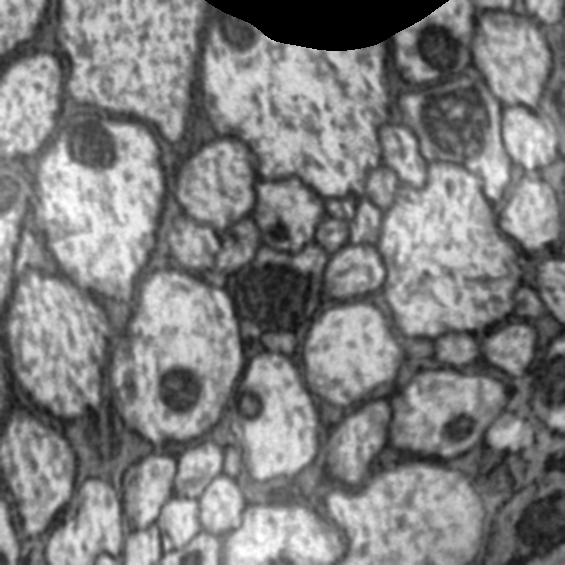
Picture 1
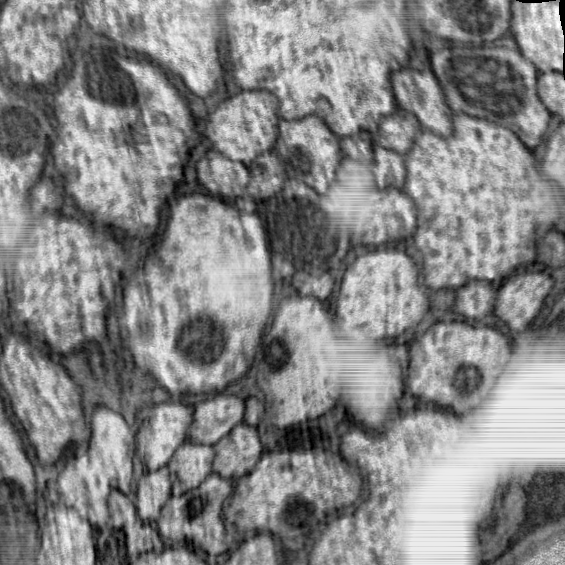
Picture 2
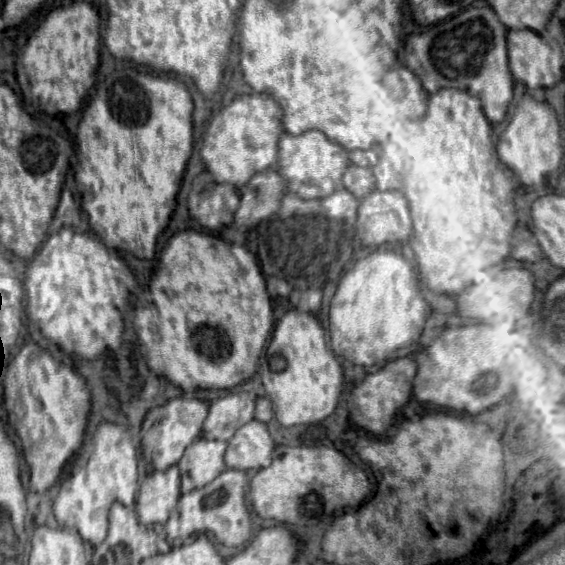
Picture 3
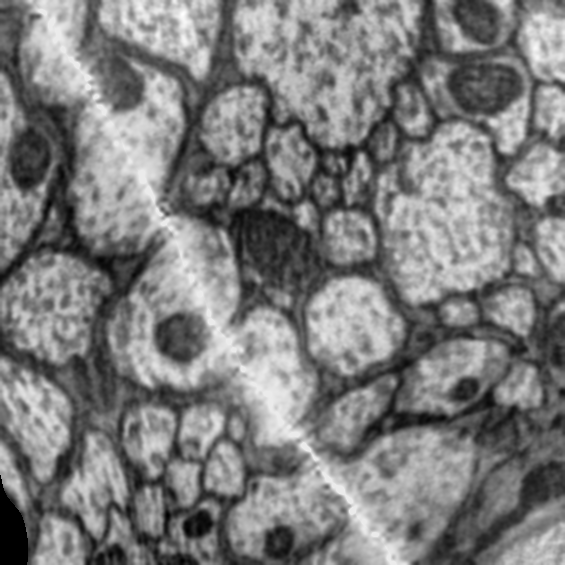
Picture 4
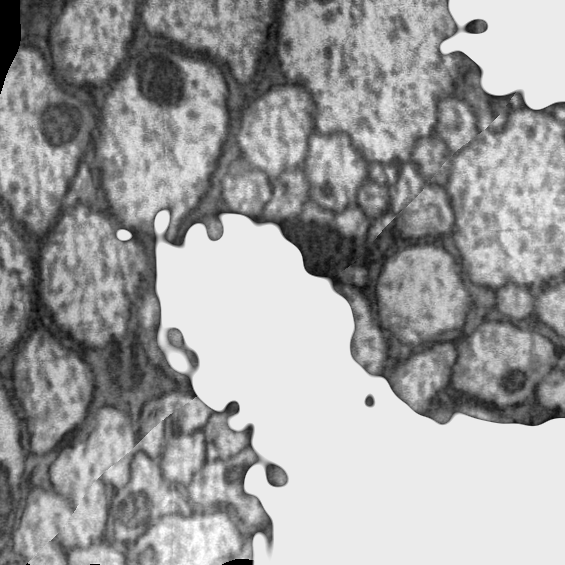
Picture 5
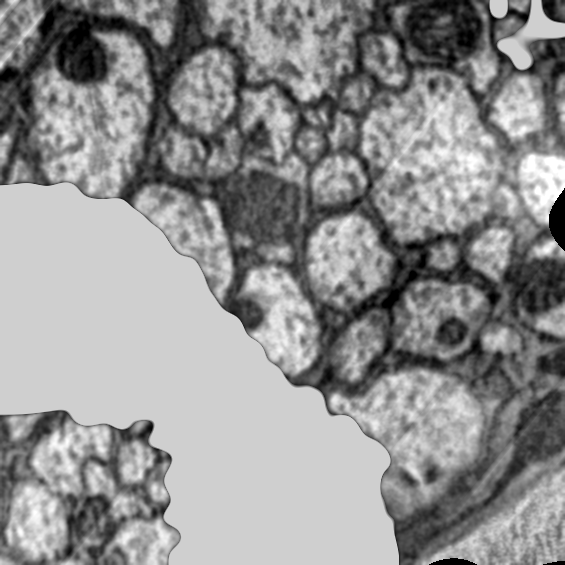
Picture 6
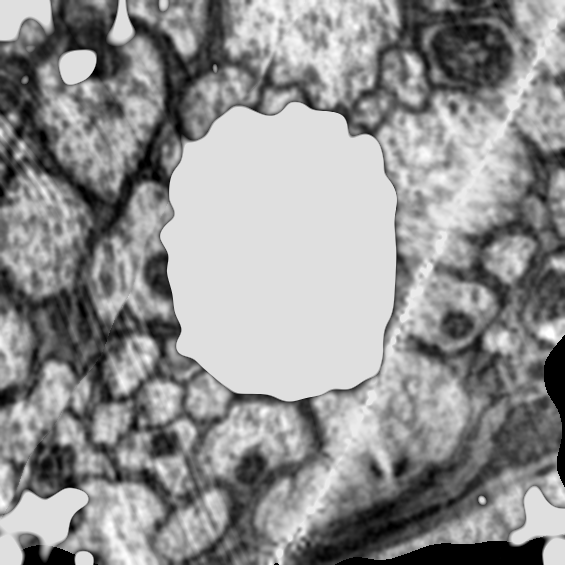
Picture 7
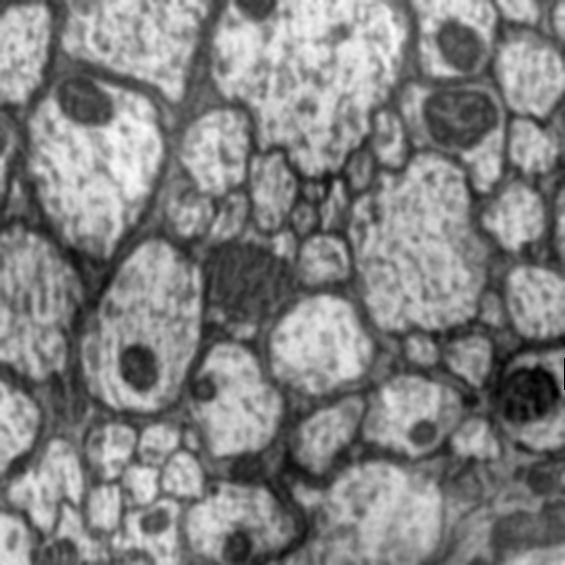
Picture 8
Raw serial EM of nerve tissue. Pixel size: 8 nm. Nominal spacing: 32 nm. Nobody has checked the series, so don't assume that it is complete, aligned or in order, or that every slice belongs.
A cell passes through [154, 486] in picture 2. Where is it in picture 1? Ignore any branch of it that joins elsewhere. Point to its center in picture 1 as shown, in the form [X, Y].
[142, 550]

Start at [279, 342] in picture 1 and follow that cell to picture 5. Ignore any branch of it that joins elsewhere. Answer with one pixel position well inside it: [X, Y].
[358, 275]

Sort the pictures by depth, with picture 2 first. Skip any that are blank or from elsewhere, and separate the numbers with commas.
2, 7, 6, 1, 5, 3, 8, 4

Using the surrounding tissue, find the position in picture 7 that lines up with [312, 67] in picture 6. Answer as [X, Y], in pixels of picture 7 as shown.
[334, 76]

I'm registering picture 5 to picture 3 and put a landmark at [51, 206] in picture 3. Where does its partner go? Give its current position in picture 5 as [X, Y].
[67, 178]

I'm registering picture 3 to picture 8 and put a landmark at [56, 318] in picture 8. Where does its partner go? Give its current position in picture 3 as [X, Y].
[108, 298]

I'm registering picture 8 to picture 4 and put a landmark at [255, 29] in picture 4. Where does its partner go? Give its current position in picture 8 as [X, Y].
[235, 51]

